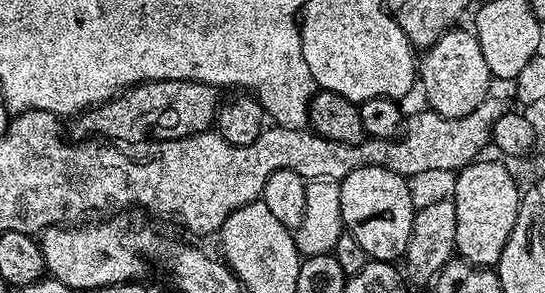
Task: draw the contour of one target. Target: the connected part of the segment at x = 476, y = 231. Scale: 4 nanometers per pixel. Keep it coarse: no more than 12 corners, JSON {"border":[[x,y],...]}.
{"border":[[503,164],[456,172],[456,254],[491,269],[523,191]]}

